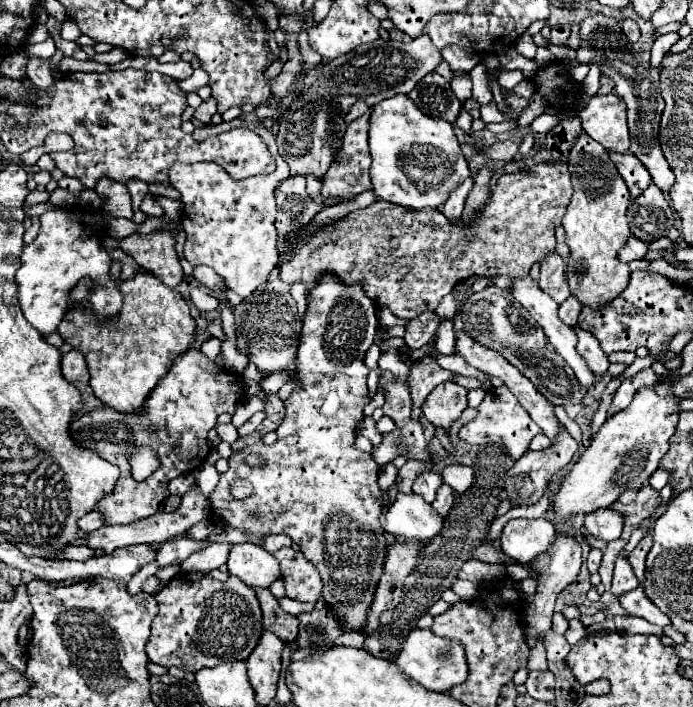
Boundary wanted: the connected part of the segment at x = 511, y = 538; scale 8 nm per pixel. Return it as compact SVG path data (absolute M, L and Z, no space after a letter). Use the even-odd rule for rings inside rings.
M510 519L502 531L502 551L518 563L532 563L556 539L556 529L548 519Z

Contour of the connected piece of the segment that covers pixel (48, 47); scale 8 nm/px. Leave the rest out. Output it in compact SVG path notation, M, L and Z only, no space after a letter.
M50 36L45 42L37 44L29 44L26 47L28 56L39 57L42 59L50 58L56 50L55 41Z

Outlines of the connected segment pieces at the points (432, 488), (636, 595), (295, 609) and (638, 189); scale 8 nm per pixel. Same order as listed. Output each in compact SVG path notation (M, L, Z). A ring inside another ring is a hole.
M424 471L422 475L418 475L412 491L416 491L418 495L422 495L428 503L434 501L436 497L436 489L442 485L442 477L434 471Z
M636 587L628 593L622 593L618 597L622 609L628 613L628 615L634 615L634 617L642 617L654 625L660 625L660 627L666 627L670 625L670 619L644 595L642 587Z
M288 597L278 599L278 603L280 603L280 607L282 607L286 613L290 613L290 615L300 615L302 611L312 611L312 609L314 609L314 603L300 603L300 601L292 601L292 599L288 599Z
M630 151L628 153L610 153L610 159L616 163L618 173L626 181L630 189L630 199L636 199L652 183L648 169L634 155L630 155Z

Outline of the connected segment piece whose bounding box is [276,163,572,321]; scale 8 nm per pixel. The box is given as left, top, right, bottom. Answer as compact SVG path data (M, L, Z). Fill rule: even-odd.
M538 163L532 167L524 167L512 175L502 175L498 179L498 185L490 189L488 203L472 219L470 225L464 225L462 217L452 223L438 209L408 209L378 199L366 209L352 211L348 217L328 223L328 227L320 227L320 231L316 231L316 235L308 235L308 239L302 239L304 231L298 231L290 239L282 241L284 257L276 265L276 269L280 271L280 279L284 279L284 283L294 285L300 281L304 283L306 291L310 291L320 281L320 275L332 273L344 285L364 287L364 293L374 303L390 307L396 317L408 321L424 311L434 311L444 295L448 295L458 283L472 275L528 275L530 267L538 263L544 253L554 251L554 229L562 223L570 197L572 185L568 167L564 163Z

